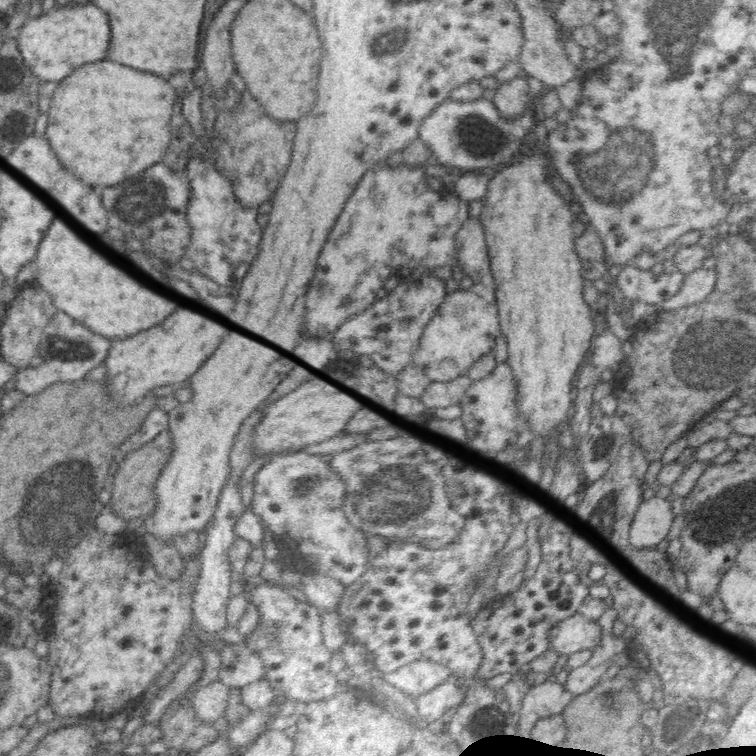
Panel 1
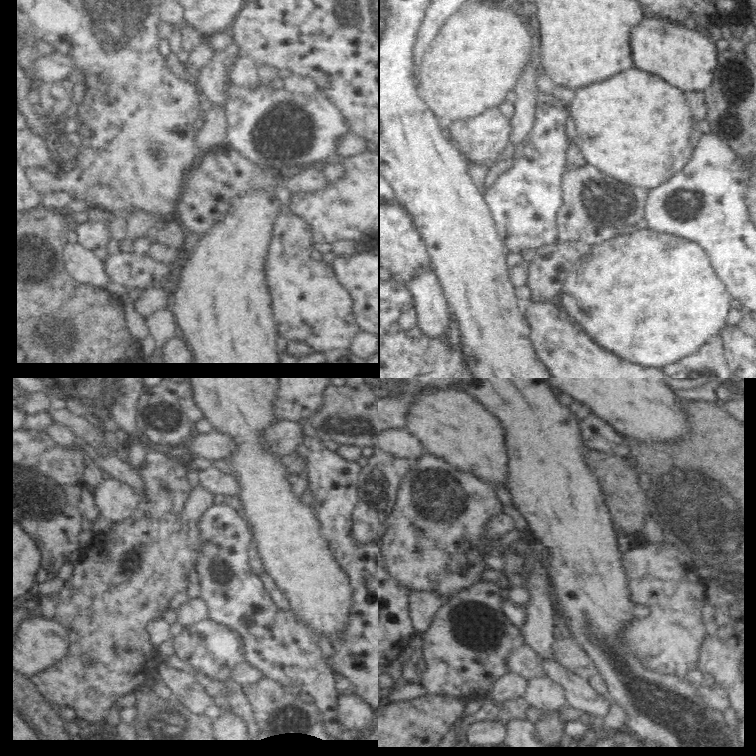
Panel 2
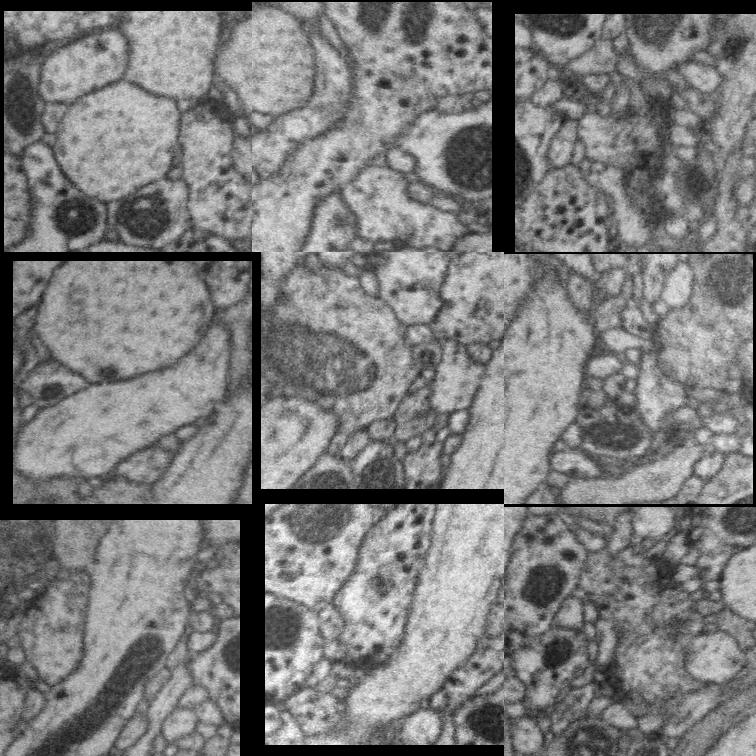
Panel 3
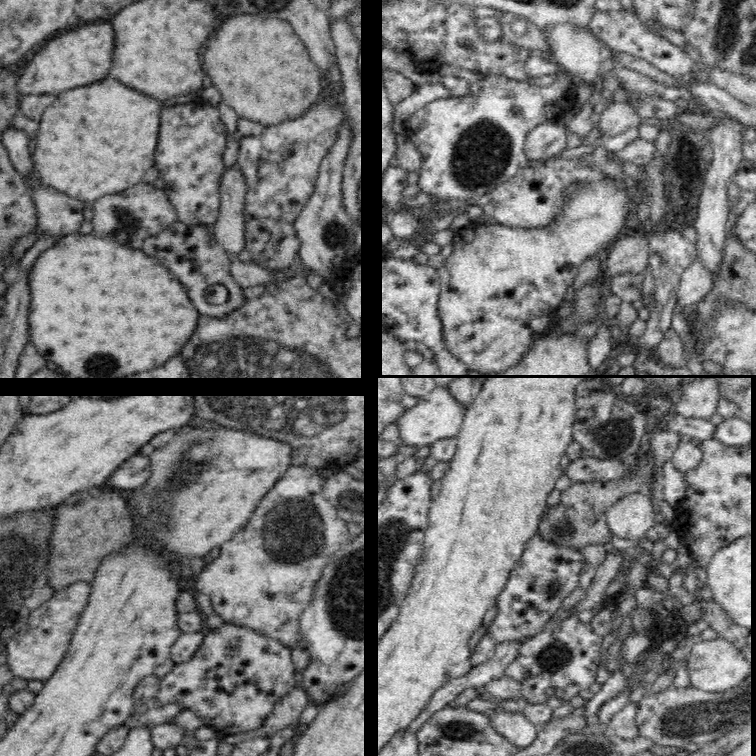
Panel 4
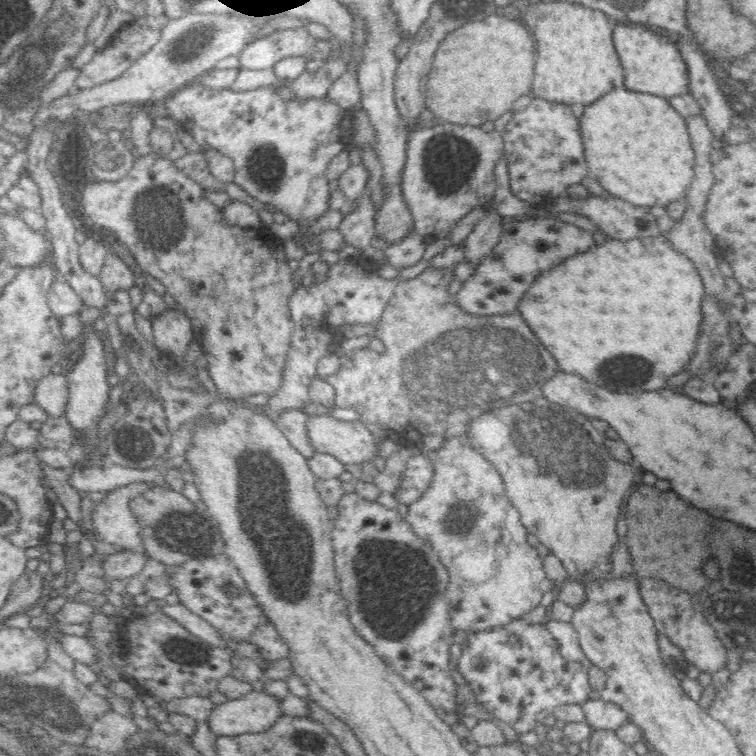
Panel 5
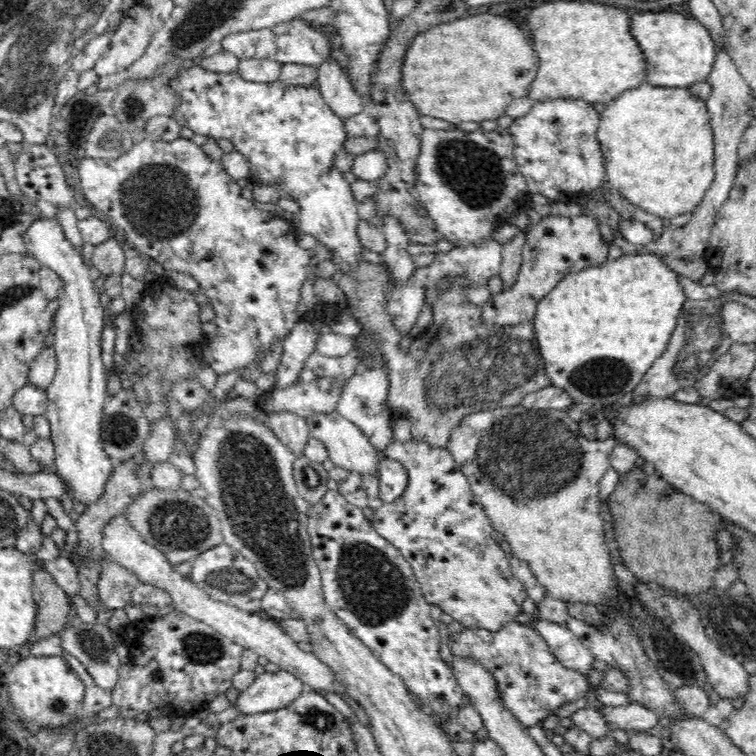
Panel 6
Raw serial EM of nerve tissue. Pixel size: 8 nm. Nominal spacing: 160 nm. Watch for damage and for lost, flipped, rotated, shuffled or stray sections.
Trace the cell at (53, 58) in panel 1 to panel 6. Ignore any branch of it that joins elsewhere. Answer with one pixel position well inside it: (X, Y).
(681, 53)

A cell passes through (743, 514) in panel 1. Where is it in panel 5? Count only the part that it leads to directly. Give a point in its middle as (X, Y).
(17, 475)

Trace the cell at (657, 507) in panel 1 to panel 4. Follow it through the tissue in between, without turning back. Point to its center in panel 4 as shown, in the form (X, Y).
(632, 514)

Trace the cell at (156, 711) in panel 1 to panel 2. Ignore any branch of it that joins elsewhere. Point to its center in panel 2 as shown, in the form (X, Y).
(573, 658)

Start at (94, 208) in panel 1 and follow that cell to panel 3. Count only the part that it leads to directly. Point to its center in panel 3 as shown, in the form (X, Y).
(63, 222)

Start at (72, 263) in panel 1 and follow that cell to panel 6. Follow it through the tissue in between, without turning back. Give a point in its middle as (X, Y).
(600, 331)

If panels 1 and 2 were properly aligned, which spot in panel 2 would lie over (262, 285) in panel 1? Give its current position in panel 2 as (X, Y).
(483, 256)

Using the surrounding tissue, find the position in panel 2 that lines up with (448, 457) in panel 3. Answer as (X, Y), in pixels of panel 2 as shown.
(314, 469)

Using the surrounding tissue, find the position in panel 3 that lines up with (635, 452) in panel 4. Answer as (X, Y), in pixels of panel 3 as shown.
(648, 460)

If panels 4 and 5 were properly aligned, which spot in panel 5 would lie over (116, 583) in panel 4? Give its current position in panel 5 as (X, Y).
(624, 570)

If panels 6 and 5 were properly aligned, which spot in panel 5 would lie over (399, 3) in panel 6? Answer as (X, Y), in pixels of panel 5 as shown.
(420, 6)

